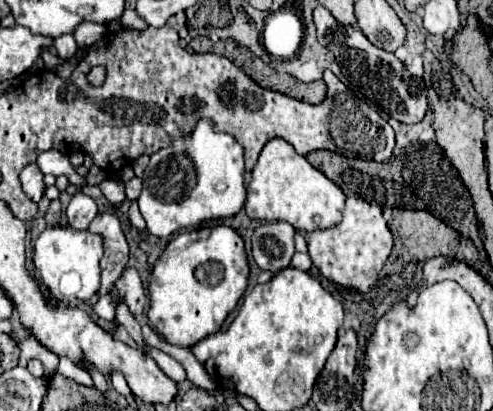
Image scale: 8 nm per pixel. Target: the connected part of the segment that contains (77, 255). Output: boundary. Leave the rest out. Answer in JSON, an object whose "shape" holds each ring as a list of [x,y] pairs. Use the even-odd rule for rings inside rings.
{"shape":[[[47,226],[33,246],[33,264],[41,274],[41,282],[49,288],[55,300],[65,302],[75,300],[87,302],[99,292],[101,256],[103,256],[101,234],[93,234],[89,230],[75,230],[71,226]]]}

